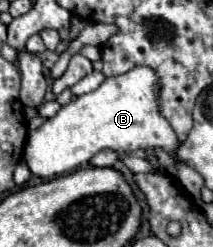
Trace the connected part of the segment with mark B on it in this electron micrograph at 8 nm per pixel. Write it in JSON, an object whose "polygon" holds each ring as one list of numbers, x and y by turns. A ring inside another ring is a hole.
{"polygon":[[137,66,137,68,129,70,127,74,105,78,105,82,97,90,77,96,75,98,77,102,71,100,69,104,61,106,61,112,57,112,57,116,45,120,43,126,29,132,29,138,25,144,25,162,31,170,31,174,41,176,41,178,63,176,67,172,73,172,77,166,85,166,103,148,133,152,133,150,147,150,147,148,159,146,159,148,167,150,169,154,173,154,173,150,177,150,179,142,177,142,177,136,173,134,173,128,169,126,169,122,165,122,165,118,161,118,161,114,157,110,155,92,157,92,157,78,155,78,153,70,149,70,145,66]]}

